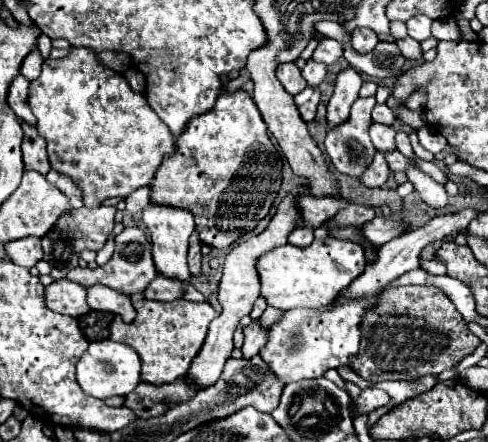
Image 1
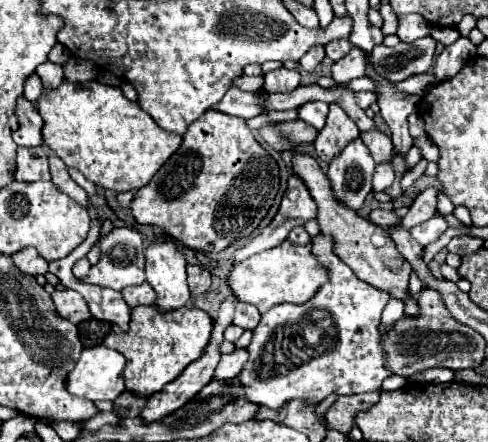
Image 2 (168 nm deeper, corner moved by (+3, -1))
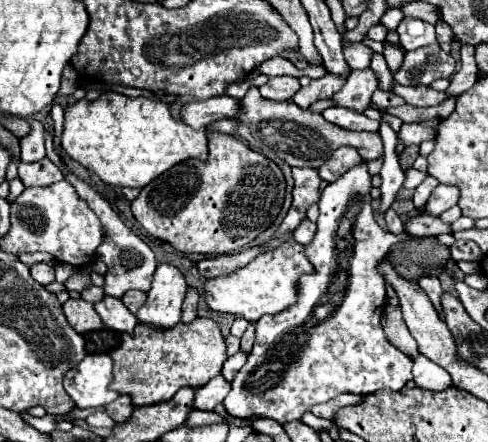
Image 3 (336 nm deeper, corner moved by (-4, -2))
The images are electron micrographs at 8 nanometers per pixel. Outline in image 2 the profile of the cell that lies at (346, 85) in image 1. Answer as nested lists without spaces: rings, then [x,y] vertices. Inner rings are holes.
[[[332,102],[326,118],[326,126],[318,132],[314,140],[318,158],[324,162],[330,162],[350,140],[358,138],[358,134],[360,130],[352,122],[352,118],[348,118],[348,114],[340,108],[340,104]]]

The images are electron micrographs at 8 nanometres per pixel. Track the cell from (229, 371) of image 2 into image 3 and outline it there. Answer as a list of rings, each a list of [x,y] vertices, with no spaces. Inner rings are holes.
[[[217,375],[215,379],[211,379],[211,383],[197,389],[195,399],[193,399],[193,409],[211,411],[217,403],[221,403],[225,399],[229,389],[231,389],[231,383],[227,383],[223,379],[223,375]]]

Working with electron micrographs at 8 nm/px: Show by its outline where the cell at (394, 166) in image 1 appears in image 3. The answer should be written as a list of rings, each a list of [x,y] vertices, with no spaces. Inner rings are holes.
[[[251,87],[247,95],[241,99],[241,103],[243,103],[243,113],[239,111],[239,115],[235,115],[235,121],[239,123],[235,129],[235,137],[259,153],[263,153],[265,145],[265,149],[271,149],[279,159],[283,159],[291,167],[319,169],[327,161],[327,157],[341,145],[355,147],[363,157],[363,161],[373,161],[383,155],[383,143],[379,133],[339,129],[333,123],[327,123],[321,113],[309,109],[303,111],[293,101],[263,99],[257,87]]]

